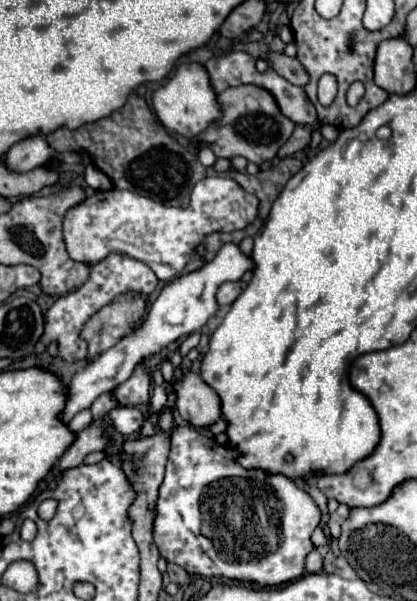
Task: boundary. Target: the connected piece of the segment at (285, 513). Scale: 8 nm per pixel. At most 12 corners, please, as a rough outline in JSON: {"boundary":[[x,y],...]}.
{"boundary":[[173,429],[153,541],[191,575],[299,579],[317,503]]}

